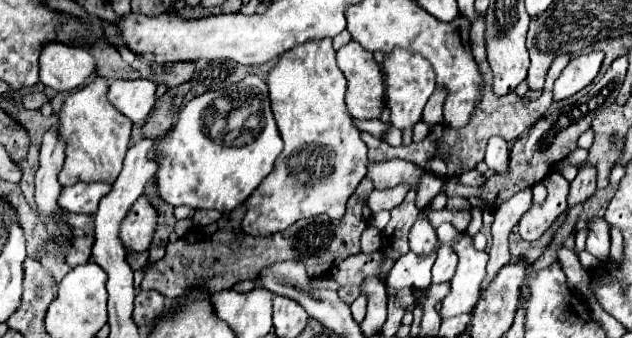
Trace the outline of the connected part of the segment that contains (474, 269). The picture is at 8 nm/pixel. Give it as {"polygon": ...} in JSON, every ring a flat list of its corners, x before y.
{"polygon":[[461,234,453,242,453,252,459,256,456,276,451,280,451,290,441,306,441,318,451,318,471,312,479,300,479,284,485,276,489,254,473,246,473,238]]}

